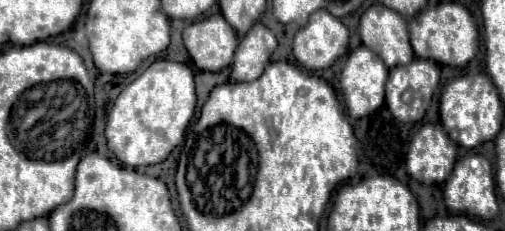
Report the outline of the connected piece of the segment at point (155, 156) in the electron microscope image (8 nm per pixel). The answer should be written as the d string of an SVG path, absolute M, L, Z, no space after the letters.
M154 61L116 97L106 123L108 149L120 163L130 167L160 163L184 139L184 131L194 117L194 107L196 91L192 69L186 63Z

